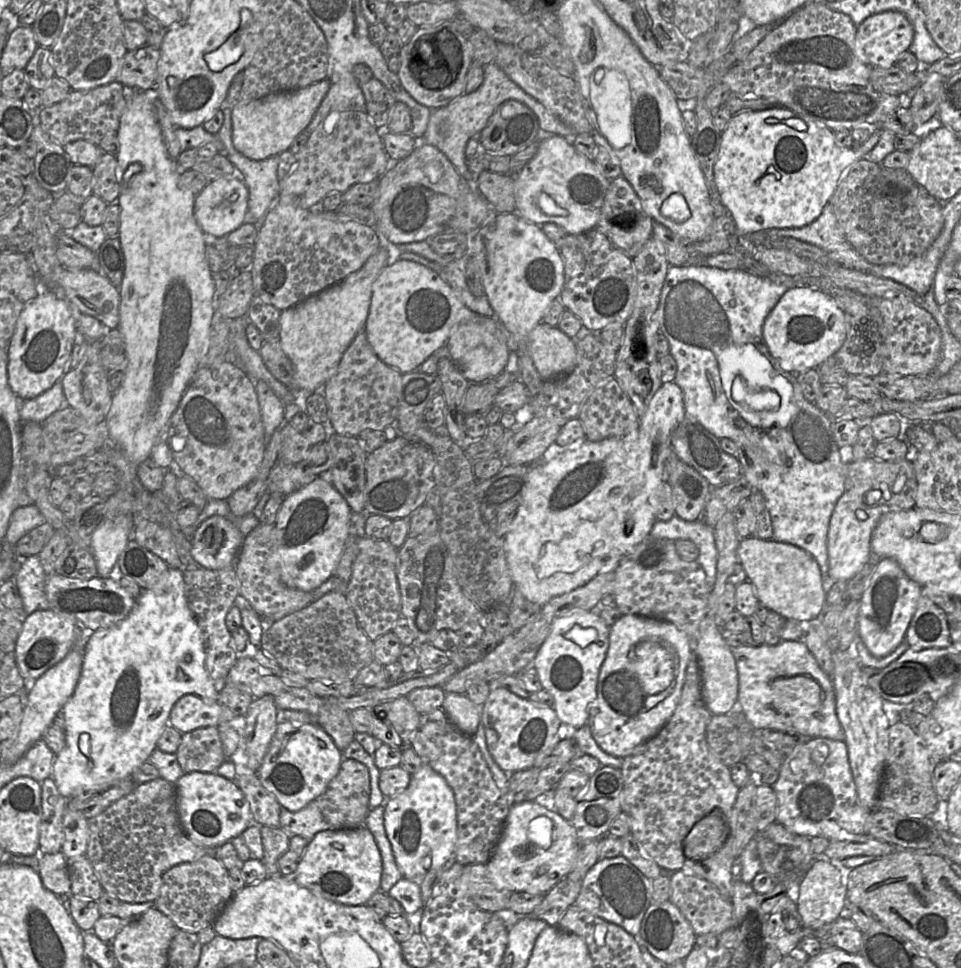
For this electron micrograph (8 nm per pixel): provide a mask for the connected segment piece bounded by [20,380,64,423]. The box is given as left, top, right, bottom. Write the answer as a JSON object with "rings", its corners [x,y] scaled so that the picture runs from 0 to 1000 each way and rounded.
{"rings":[[[65,393],[34,412],[22,413],[23,436],[44,437],[67,418]]]}

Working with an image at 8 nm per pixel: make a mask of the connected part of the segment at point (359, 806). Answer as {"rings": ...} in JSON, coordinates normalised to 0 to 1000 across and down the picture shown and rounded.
{"rings":[[[357,784],[352,800],[342,809],[338,818],[328,826],[336,845],[347,854],[345,856],[368,856],[379,853],[380,846],[387,837],[384,832],[385,819],[383,793],[371,785]]]}

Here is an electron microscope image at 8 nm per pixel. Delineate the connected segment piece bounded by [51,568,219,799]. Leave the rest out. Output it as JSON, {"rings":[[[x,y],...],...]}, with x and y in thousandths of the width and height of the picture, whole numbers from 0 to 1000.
{"rings":[[[178,587],[174,600],[174,611],[162,613],[157,610],[149,610],[146,617],[142,618],[142,625],[135,635],[123,645],[99,652],[92,660],[85,686],[84,697],[74,720],[65,731],[68,741],[69,770],[57,781],[53,804],[57,808],[62,820],[72,825],[82,819],[86,819],[98,813],[111,812],[136,803],[137,798],[148,788],[155,786],[159,775],[163,772],[163,765],[175,748],[177,736],[182,726],[194,717],[202,717],[209,720],[213,725],[228,725],[228,714],[225,706],[220,701],[214,690],[214,675],[209,650],[196,626],[193,614],[191,591],[187,587]]]}

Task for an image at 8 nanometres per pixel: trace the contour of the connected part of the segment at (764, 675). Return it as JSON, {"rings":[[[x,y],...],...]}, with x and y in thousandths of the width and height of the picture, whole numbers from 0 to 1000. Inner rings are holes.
{"rings":[[[836,661],[814,662],[809,666],[775,665],[761,671],[768,693],[767,731],[785,754],[802,752],[842,761],[879,765],[879,755],[870,738],[870,721],[866,702],[853,690]]]}

